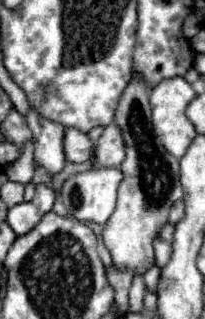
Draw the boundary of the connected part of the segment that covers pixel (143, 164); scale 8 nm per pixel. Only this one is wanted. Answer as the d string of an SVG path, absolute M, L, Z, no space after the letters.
M131 78L115 110L115 124L121 126L121 134L125 138L125 160L121 162L123 180L119 186L117 208L101 232L103 244L113 258L113 266L117 270L131 272L133 276L143 276L155 264L153 238L157 238L161 226L167 224L173 202L183 198L183 188L179 184L179 160L163 148L151 126L149 90L151 88L145 86L141 78Z

